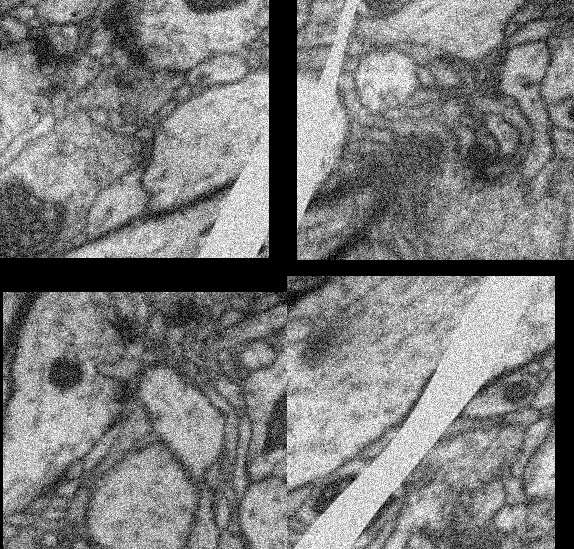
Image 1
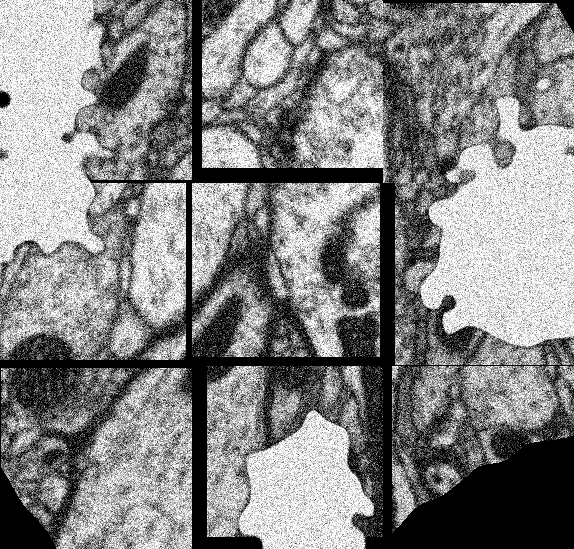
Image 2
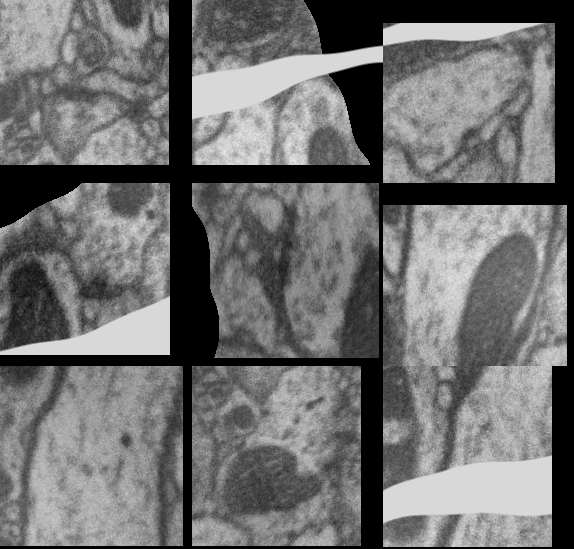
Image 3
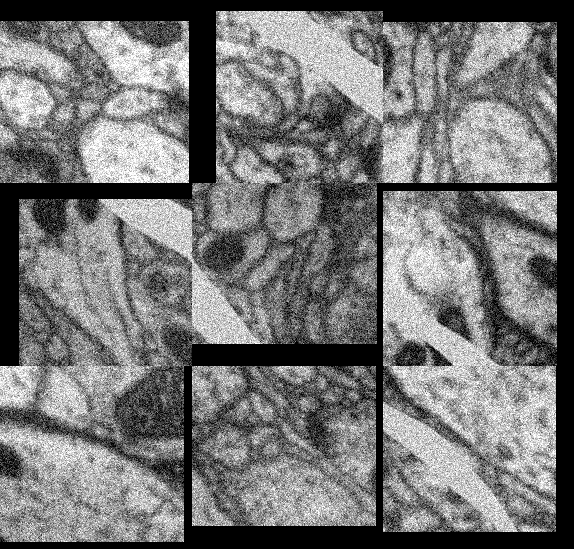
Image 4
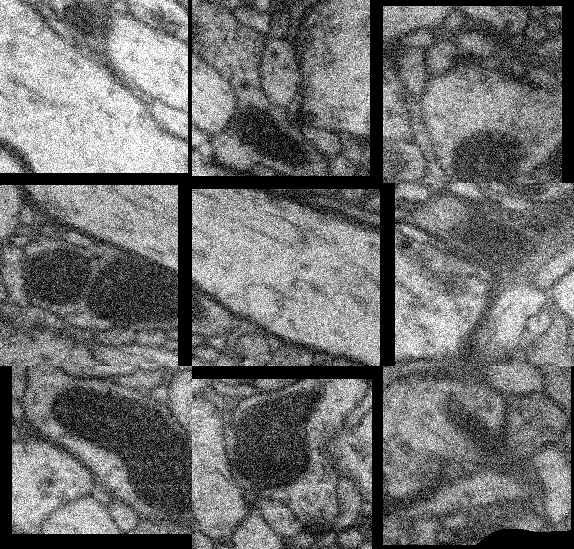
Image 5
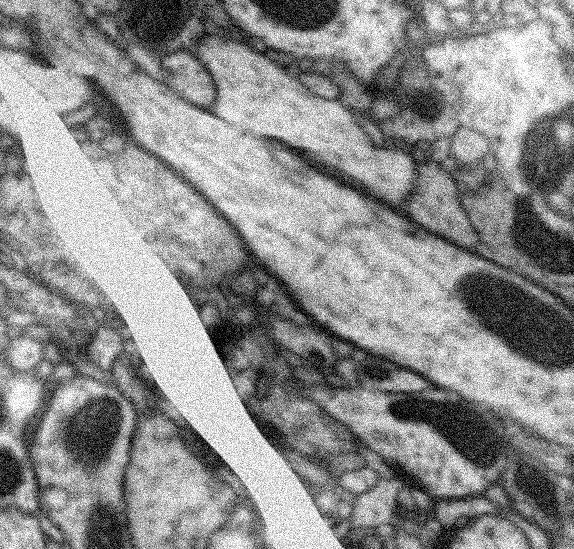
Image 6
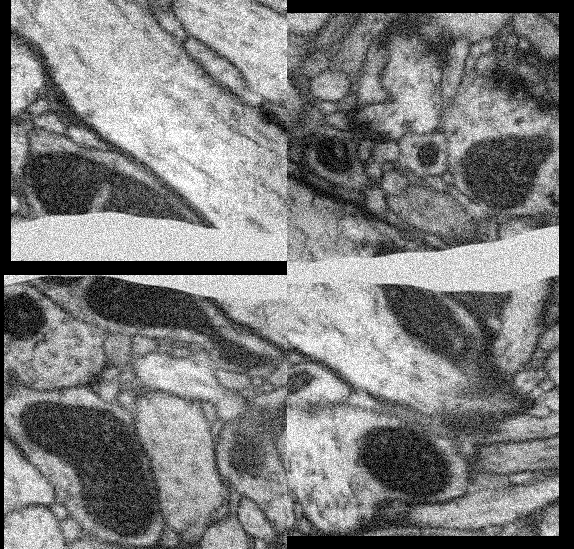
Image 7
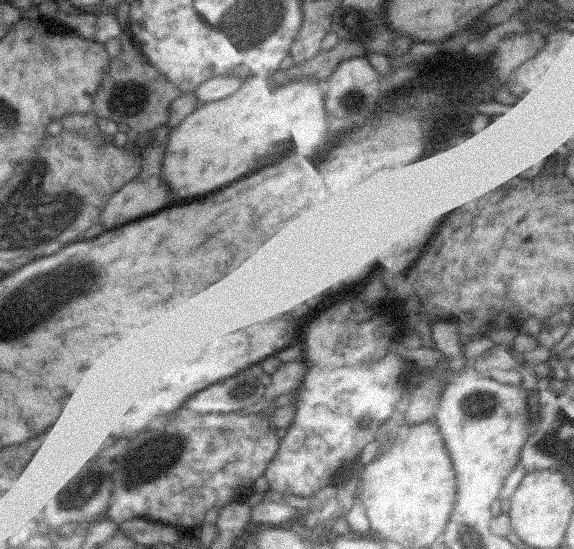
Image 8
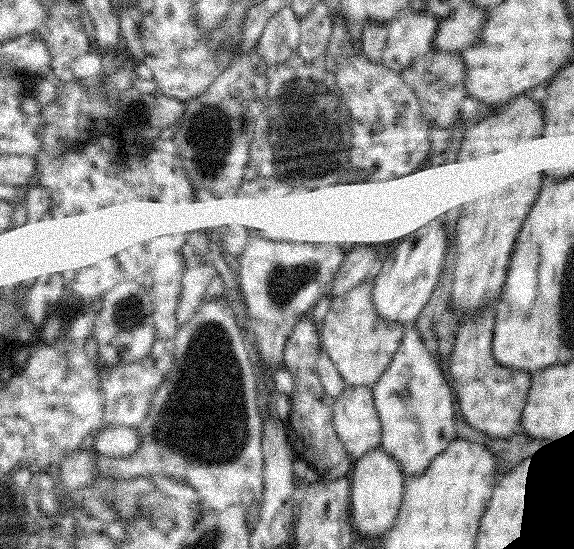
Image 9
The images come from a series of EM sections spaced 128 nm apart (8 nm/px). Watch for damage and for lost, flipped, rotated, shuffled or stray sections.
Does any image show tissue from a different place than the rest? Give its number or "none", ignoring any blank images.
9

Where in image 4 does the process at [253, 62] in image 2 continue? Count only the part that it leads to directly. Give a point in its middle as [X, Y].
[27, 101]

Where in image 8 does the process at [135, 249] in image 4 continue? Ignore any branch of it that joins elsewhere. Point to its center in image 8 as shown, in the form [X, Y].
[287, 375]

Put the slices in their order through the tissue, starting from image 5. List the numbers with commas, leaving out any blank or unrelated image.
5, 7, 3, 6, 8, 1, 4, 2

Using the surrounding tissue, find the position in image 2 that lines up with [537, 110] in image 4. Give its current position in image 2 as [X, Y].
[452, 353]

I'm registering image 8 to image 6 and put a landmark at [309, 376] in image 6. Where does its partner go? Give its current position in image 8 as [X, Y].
[310, 395]

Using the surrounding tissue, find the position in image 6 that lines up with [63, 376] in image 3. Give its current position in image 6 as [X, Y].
[209, 212]

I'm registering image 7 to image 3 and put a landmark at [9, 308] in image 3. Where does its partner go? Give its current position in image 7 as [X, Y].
[62, 454]

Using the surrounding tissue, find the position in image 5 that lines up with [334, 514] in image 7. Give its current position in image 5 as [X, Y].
[418, 488]

